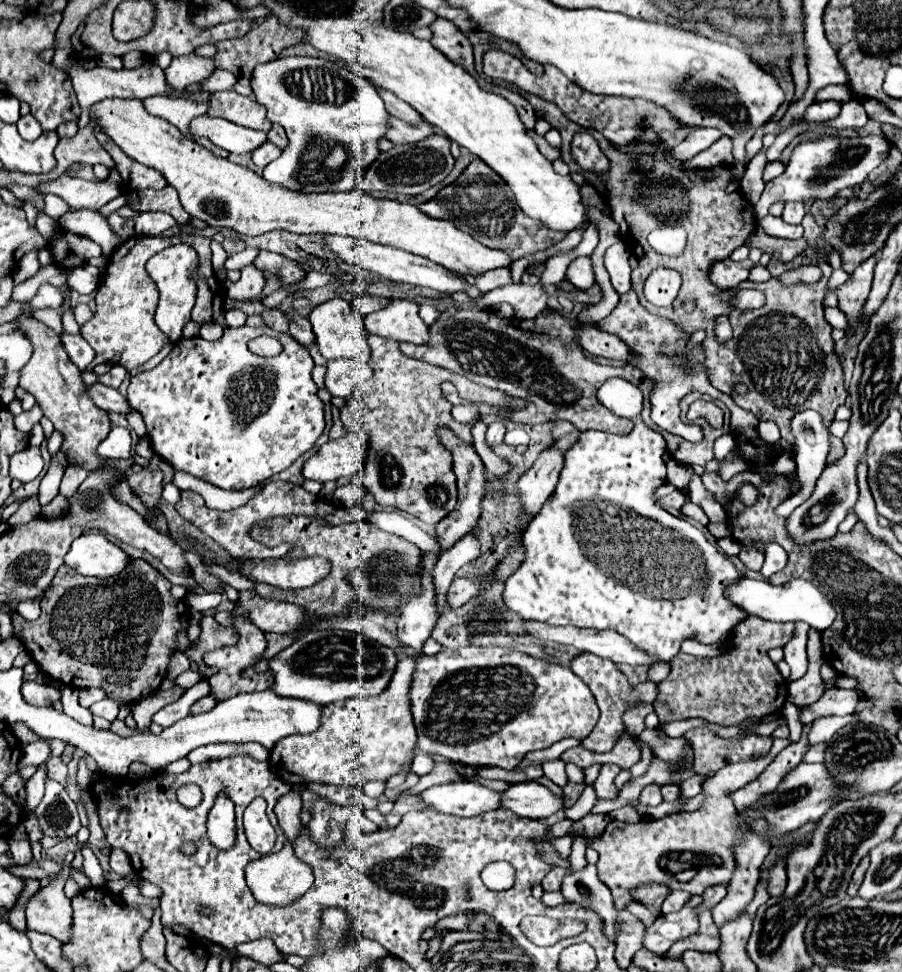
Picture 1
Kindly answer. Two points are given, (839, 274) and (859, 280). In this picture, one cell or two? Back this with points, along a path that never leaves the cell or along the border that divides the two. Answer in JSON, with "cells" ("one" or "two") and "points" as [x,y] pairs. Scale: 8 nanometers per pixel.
{"cells":"two","points":[[834,296],[835,292],[849,279],[849,274]]}

